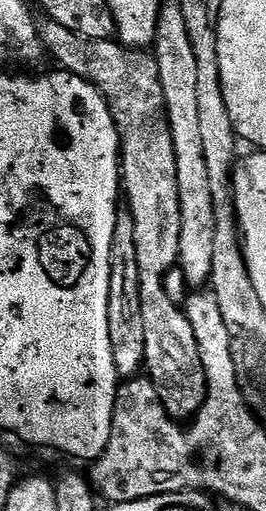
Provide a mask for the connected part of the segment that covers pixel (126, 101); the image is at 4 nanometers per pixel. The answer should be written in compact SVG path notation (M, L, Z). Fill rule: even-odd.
M49 20L40 26L40 37L47 55L58 61L57 65L69 74L91 82L106 98L114 117L120 139L120 186L136 224L136 260L140 260L140 316L144 316L144 344L146 352L145 373L154 383L164 408L175 420L193 419L198 409L206 403L206 373L196 344L196 332L186 318L185 309L173 302L165 292L165 278L179 265L180 258L180 188L176 182L176 152L172 146L170 123L166 120L164 88L160 88L160 68L156 68L153 53L142 48L131 48L117 40L92 40L74 34L64 24Z

